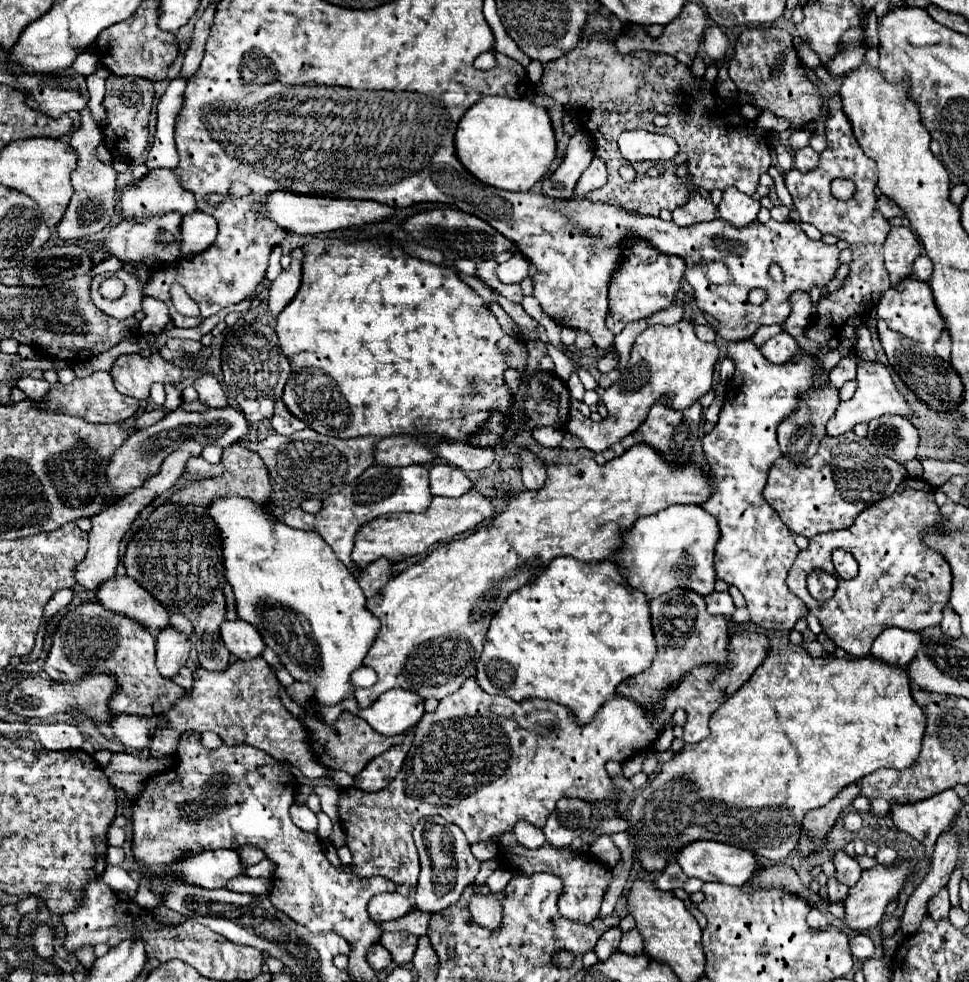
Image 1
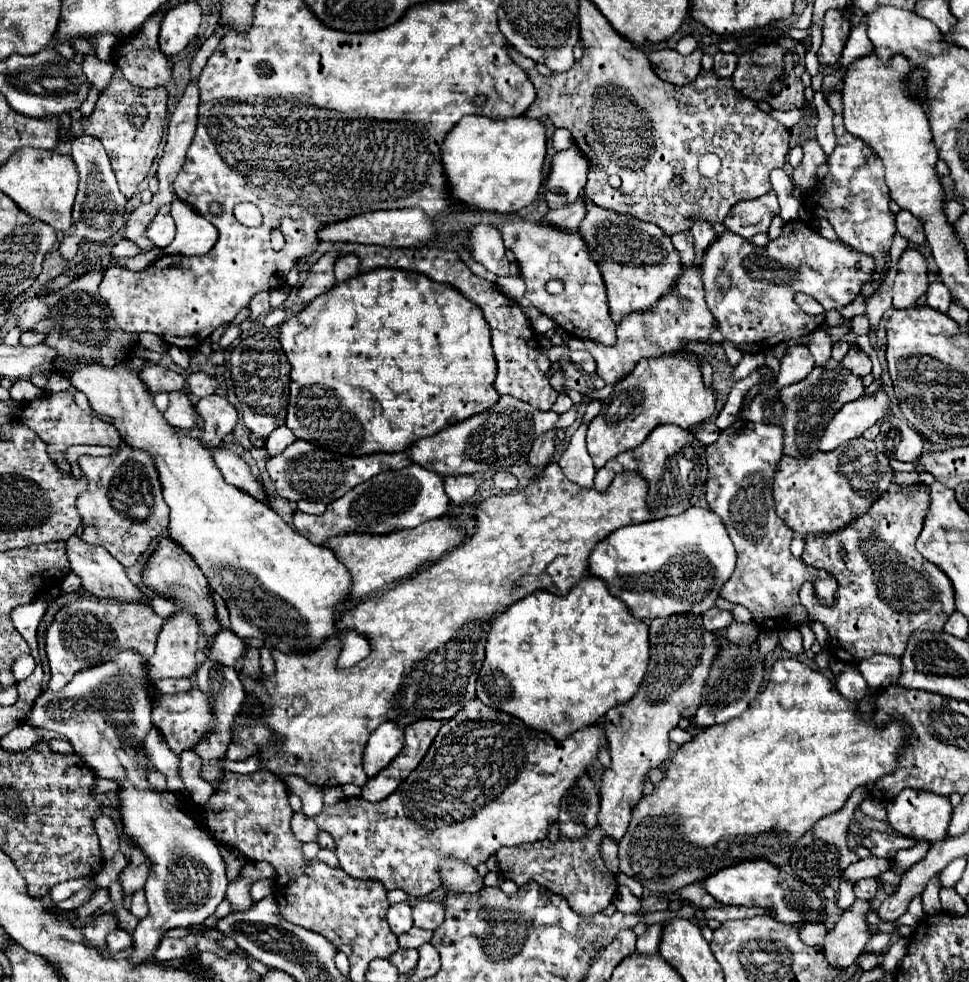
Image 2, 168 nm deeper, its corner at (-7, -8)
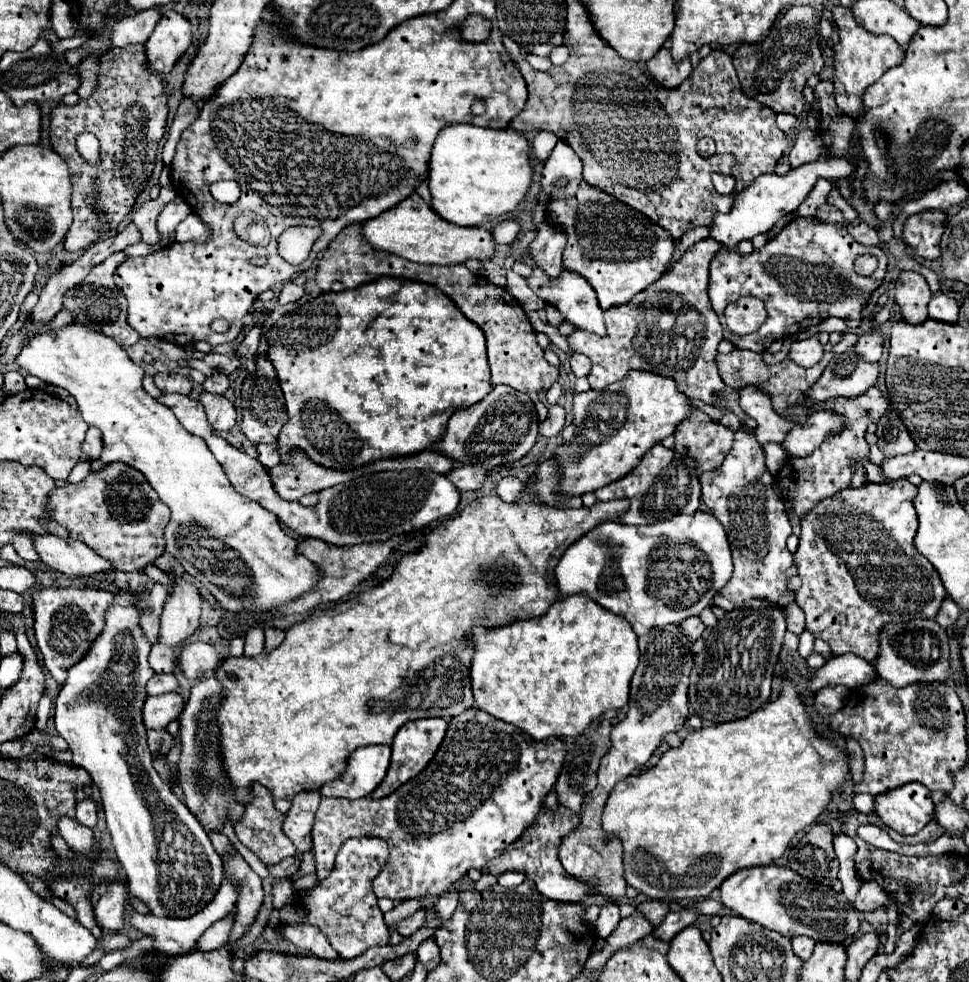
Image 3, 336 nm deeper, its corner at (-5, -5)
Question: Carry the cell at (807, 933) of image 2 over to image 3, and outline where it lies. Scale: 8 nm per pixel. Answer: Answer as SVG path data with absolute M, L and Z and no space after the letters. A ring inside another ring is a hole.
M792 937L792 949L798 957L808 959L814 949L814 941L810 937Z

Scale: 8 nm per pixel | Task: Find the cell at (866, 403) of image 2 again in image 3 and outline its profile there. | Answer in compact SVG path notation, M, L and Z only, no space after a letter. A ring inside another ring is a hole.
M816 411L806 425L794 427L786 441L784 449L792 457L806 457L812 451L816 451L824 439L832 435L840 435L842 429L846 427L844 417L836 411Z

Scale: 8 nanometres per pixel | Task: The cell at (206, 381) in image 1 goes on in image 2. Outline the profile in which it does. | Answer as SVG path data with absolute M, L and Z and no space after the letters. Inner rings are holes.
M212 394L198 400L196 410L204 420L202 442L208 448L218 448L222 444L222 438L230 434L238 422L236 408L226 398Z

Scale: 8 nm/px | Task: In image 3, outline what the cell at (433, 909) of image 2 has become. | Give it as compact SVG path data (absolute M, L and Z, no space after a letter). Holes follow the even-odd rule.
M418 909L414 915L410 915L398 923L398 933L404 937L410 937L424 925L424 921L426 921L426 909Z

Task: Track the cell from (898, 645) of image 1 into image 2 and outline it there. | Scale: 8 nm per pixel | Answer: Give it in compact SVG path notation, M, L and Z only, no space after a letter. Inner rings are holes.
M872 656L860 664L856 664L856 670L864 676L866 684L872 690L888 688L890 684L896 684L900 678L900 660L894 656Z

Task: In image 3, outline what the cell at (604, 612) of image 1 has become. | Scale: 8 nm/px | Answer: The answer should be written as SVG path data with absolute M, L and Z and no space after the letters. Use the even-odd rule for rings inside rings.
M586 593L562 597L538 617L516 619L510 625L492 629L474 627L472 635L476 653L470 667L470 679L478 709L512 725L520 725L520 729L536 741L544 741L552 735L580 735L604 711L620 709L628 703L630 679L640 659L638 637L626 619L606 611L586 597Z

